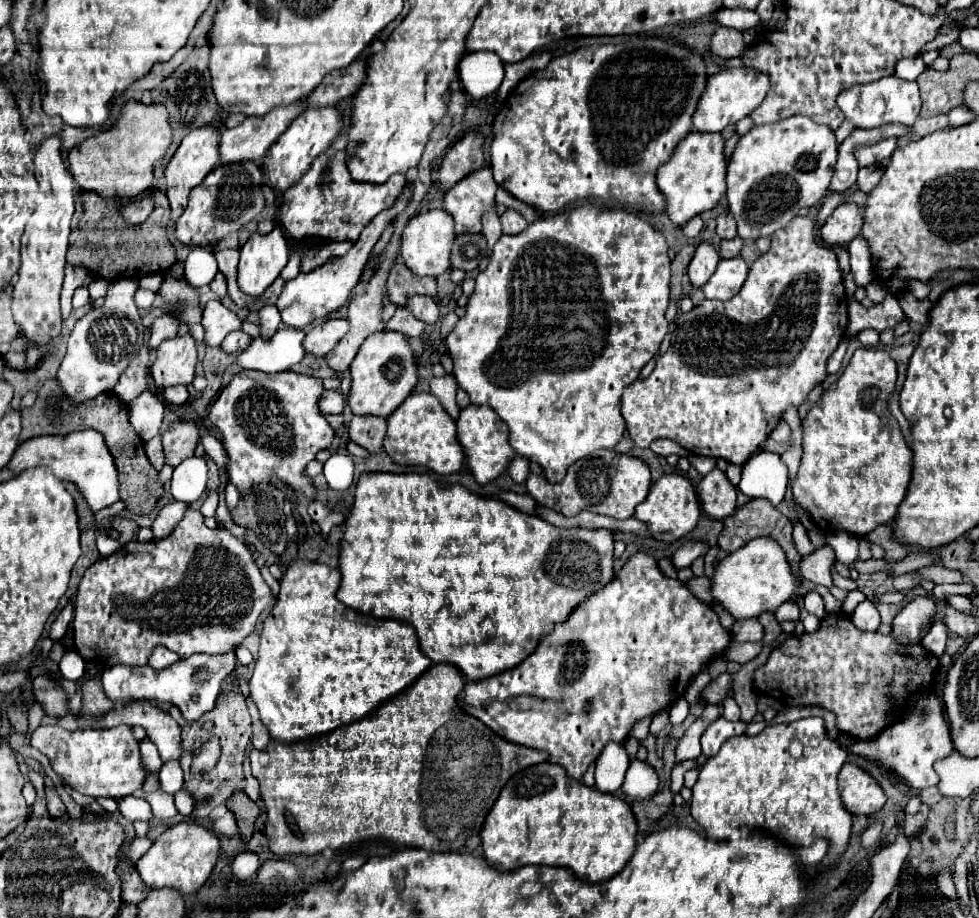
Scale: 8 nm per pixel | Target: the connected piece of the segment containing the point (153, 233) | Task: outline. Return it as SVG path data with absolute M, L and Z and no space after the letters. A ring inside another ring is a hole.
M153 190L155 210L147 222L141 226L127 226L119 216L119 206L115 200L101 198L95 192L83 192L83 216L79 218L81 236L71 244L67 262L73 266L87 268L95 278L105 278L109 282L117 278L141 278L147 274L163 274L175 264L175 248L169 242L165 228L169 222L169 202L165 192Z

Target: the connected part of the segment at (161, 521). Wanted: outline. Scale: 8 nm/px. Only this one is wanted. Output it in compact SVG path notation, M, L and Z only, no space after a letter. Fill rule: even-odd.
M171 502L171 504L163 506L161 512L159 512L159 516L155 518L155 522L153 522L153 526L151 526L155 538L159 540L159 538L169 536L169 534L173 532L175 524L183 518L183 514L185 514L187 508L189 508L189 506L184 502Z

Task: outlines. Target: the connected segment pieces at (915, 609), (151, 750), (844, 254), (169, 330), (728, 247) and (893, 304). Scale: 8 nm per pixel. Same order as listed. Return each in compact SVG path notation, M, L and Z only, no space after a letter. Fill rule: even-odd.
M919 596L909 602L893 620L893 636L897 642L921 642L921 630L933 622L933 600Z
M151 740L141 742L141 760L143 760L143 768L147 770L147 774L157 774L163 766L163 760L159 758L159 752L151 744Z
M832 247L832 251L837 256L838 263L839 263L839 268L842 272L842 274L845 276L850 271L850 257L849 253L846 250L840 249L838 247Z
M167 314L155 318L153 326L151 326L151 338L149 338L149 348L155 350L163 340L167 338L175 338L179 330L179 324L175 322L175 318L169 318Z
M737 236L733 240L723 240L721 246L719 246L719 256L721 258L731 258L731 256L739 256L741 252L741 246L743 246L743 240Z
M885 298L881 304L875 304L873 308L865 308L859 302L849 302L849 334L857 334L865 328L873 328L877 332L885 328L895 328L897 324L905 322L907 316L901 310L901 304L897 298Z

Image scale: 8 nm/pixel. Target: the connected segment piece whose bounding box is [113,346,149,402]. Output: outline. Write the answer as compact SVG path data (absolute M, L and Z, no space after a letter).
M143 346L141 354L135 356L135 360L129 362L127 370L121 374L113 392L123 402L133 400L143 390L147 390L147 378L149 378L149 350L147 350L147 346Z

